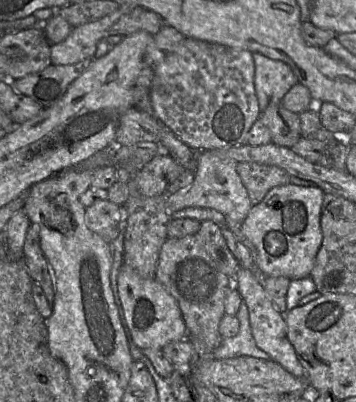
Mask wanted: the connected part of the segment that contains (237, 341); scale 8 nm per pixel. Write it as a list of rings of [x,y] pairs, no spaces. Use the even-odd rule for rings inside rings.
[[[243,301],[236,317],[240,324],[238,334],[231,338],[223,338],[219,347],[213,352],[213,358],[226,359],[240,356],[252,356],[263,360],[271,359],[269,354],[262,351],[256,345],[252,334],[249,310]]]

